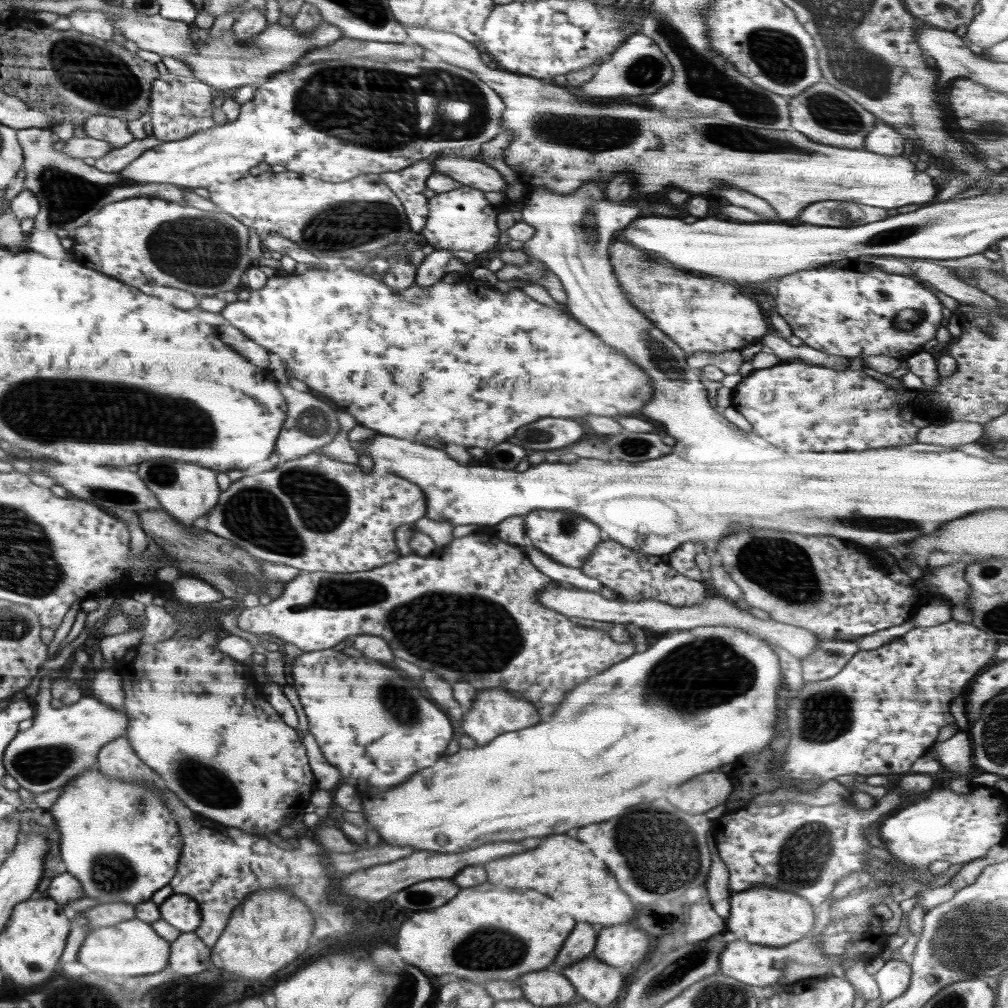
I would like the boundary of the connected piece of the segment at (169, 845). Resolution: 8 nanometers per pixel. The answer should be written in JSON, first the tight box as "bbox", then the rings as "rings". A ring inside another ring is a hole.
{"bbox":[48,766,183,904],"rings":[[[97,766],[84,771],[71,782],[62,787],[61,795],[55,801],[55,804],[48,809],[52,814],[57,829],[60,831],[60,852],[63,863],[66,864],[67,871],[72,873],[83,885],[86,898],[93,898],[100,903],[123,902],[128,904],[140,904],[152,899],[152,895],[157,890],[169,884],[172,877],[176,874],[177,864],[182,852],[183,840],[179,831],[179,824],[176,822],[175,814],[164,804],[161,792],[155,788],[138,781],[118,780],[116,777],[106,776]]]}

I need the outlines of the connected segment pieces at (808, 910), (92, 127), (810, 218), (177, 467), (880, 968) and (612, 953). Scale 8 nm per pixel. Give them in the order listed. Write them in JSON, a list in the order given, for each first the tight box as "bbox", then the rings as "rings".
[{"bbox":[726,885,813,947],"rings":[[[758,885],[742,892],[732,892],[729,898],[730,914],[726,920],[726,930],[733,932],[738,940],[779,947],[796,942],[806,936],[808,930],[813,930],[813,907],[796,893]]]},{"bbox":[84,116,135,149],"rings":[[[90,116],[84,124],[87,137],[104,140],[113,149],[131,144],[135,139],[128,131],[128,123],[113,116]]]},{"bbox":[798,202,888,226],"rings":[[[816,202],[804,208],[802,214],[798,216],[800,222],[804,224],[816,224],[816,226],[856,226],[858,222],[876,222],[888,218],[888,210],[882,208],[868,208],[862,204],[848,204],[848,202]]]},{"bbox":[138,460,221,528],"rings":[[[146,460],[138,468],[140,476],[146,472],[146,482],[149,489],[156,495],[161,508],[170,516],[173,516],[182,526],[190,528],[200,524],[203,516],[206,516],[218,502],[221,490],[218,490],[217,472],[208,468],[202,468],[196,463],[180,462],[180,460]]]},{"bbox":[872,956,911,1003],"rings":[[[900,956],[886,962],[877,963],[872,975],[879,986],[879,996],[883,1003],[902,996],[911,981],[911,968]]]},{"bbox":[592,922,648,967],"rings":[[[628,922],[602,928],[592,954],[603,963],[613,967],[624,966],[646,958],[648,937],[638,924]]]}]

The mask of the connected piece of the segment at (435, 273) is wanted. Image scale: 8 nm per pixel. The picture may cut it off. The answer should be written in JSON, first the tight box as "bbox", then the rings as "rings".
{"bbox":[416,249,466,288],"rings":[[[434,249],[430,255],[425,256],[417,269],[416,284],[420,288],[428,288],[428,286],[436,284],[448,272],[465,272],[466,267],[462,260],[450,254],[450,250]]]}

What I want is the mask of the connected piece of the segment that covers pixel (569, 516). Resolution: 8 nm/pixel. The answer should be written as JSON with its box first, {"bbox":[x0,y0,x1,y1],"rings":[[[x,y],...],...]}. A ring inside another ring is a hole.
{"bbox":[524,510,604,569],"rings":[[[533,510],[525,516],[524,526],[527,543],[570,568],[580,569],[593,548],[604,539],[596,523],[567,510]]]}

